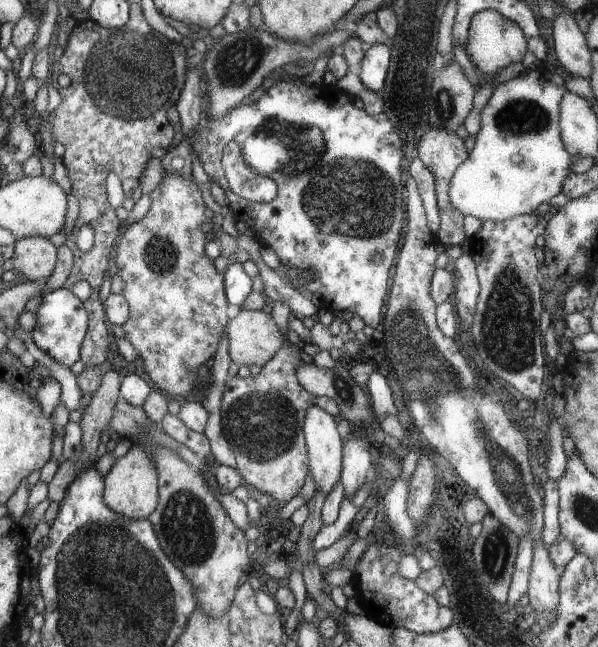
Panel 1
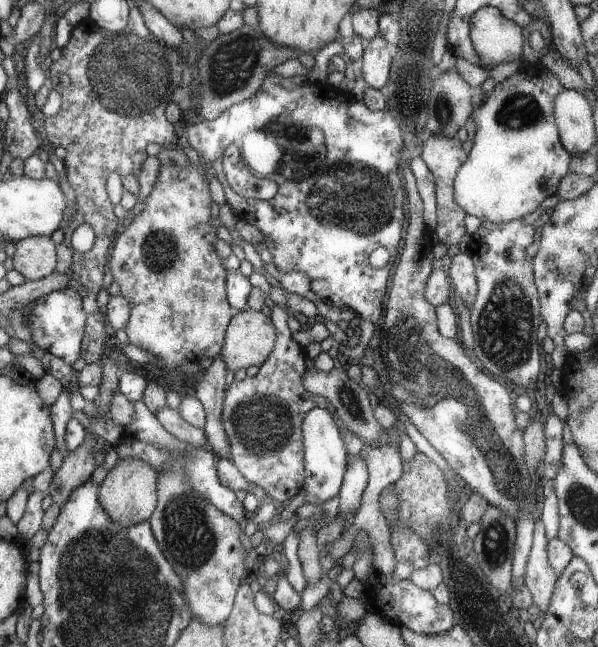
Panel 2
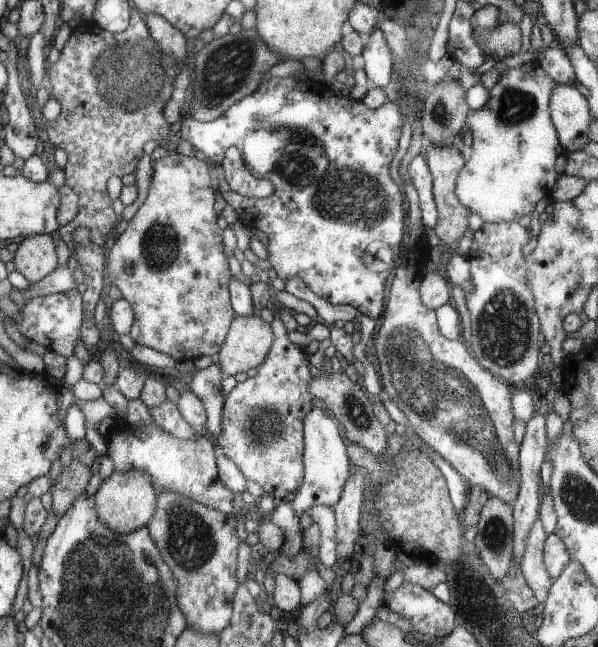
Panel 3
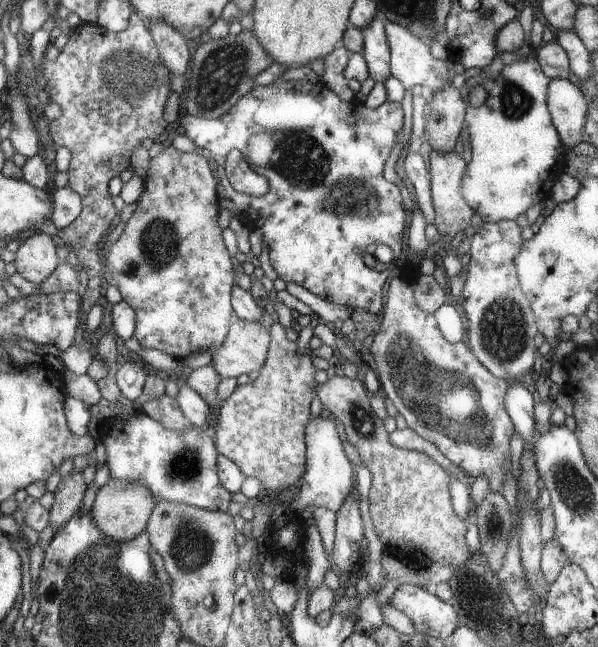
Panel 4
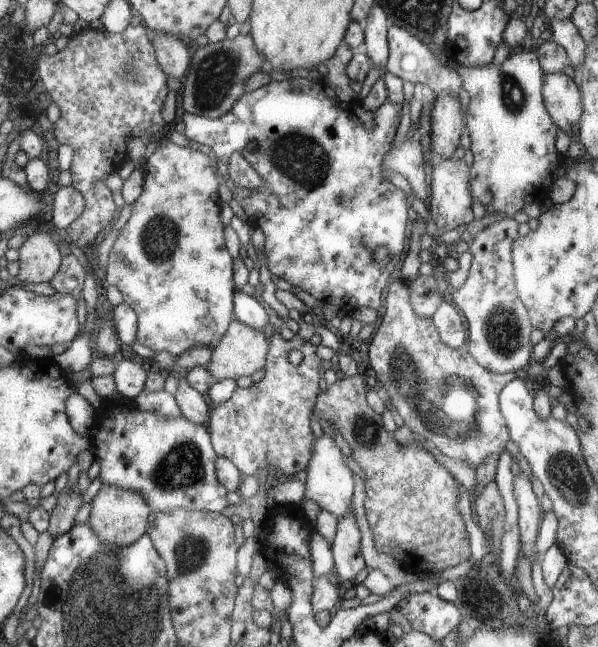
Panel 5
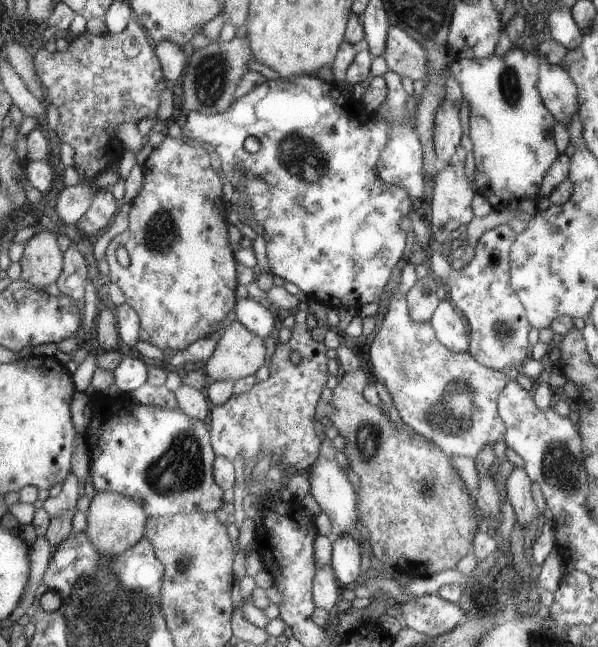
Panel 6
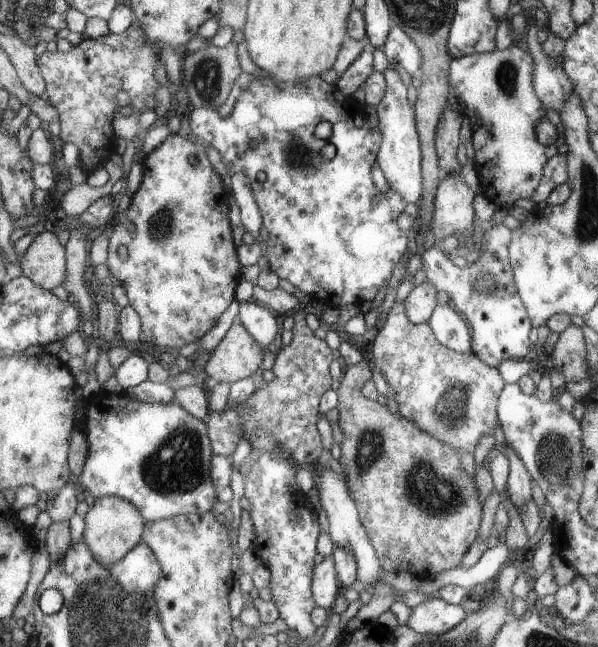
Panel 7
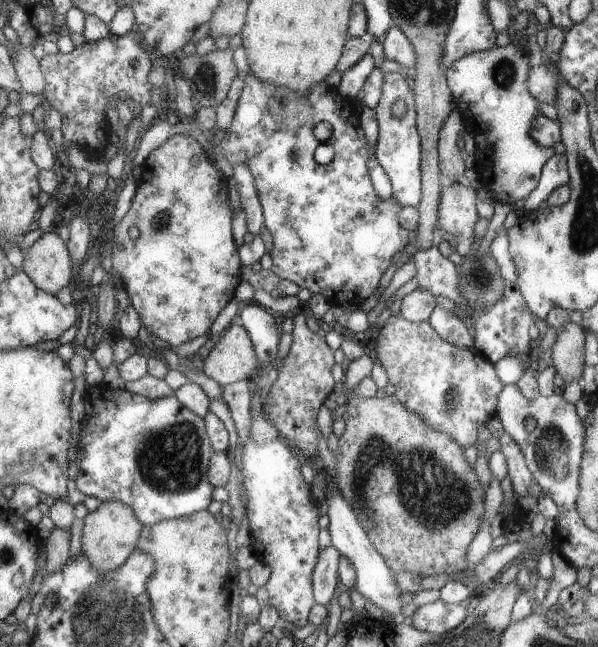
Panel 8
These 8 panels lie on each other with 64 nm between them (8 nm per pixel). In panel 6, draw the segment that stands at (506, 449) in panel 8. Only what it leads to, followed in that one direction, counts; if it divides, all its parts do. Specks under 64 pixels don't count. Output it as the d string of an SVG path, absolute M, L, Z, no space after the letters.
M514 467L506 478L504 488L506 498L514 510L516 522L522 526L524 534L527 525L539 516L537 506L531 497L530 483L527 473L521 468Z

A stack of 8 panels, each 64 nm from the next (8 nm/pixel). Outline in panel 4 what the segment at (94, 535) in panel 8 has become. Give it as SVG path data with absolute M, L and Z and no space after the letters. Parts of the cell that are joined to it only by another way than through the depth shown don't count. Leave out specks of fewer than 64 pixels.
M109 478L96 490L90 515L97 528L114 541L123 542L145 530L153 512L155 500L150 490L139 481L124 481Z

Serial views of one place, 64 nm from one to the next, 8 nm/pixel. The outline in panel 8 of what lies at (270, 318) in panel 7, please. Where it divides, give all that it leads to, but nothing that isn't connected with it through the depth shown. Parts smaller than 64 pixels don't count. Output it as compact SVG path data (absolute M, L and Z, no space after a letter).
M247 302L237 314L236 321L240 322L250 335L258 358L258 366L273 361L280 336L273 316L266 308L255 302Z

